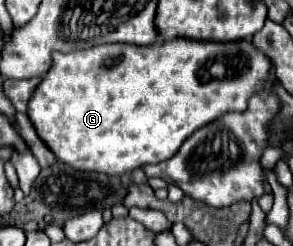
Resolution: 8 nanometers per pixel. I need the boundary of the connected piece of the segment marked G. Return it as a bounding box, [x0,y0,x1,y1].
[28,40,272,176]

